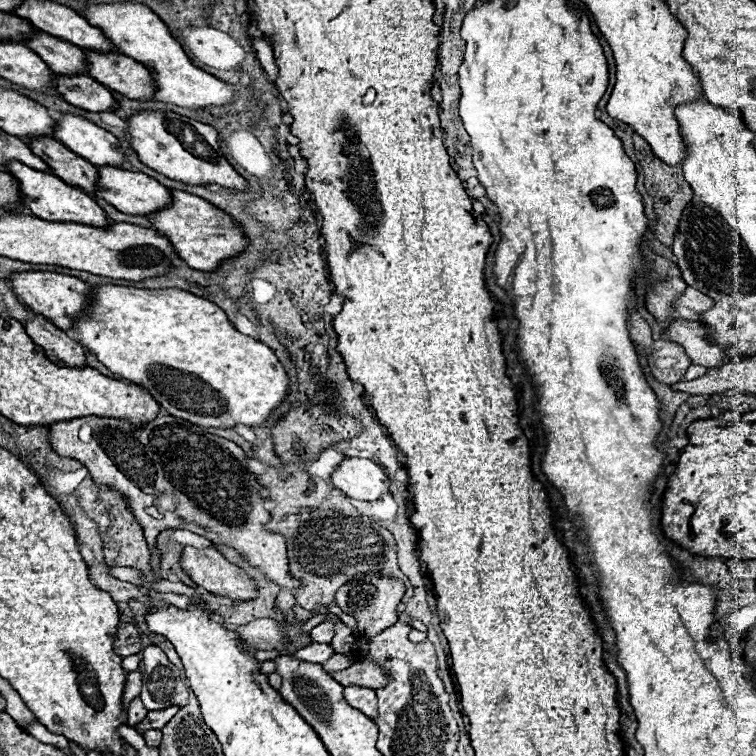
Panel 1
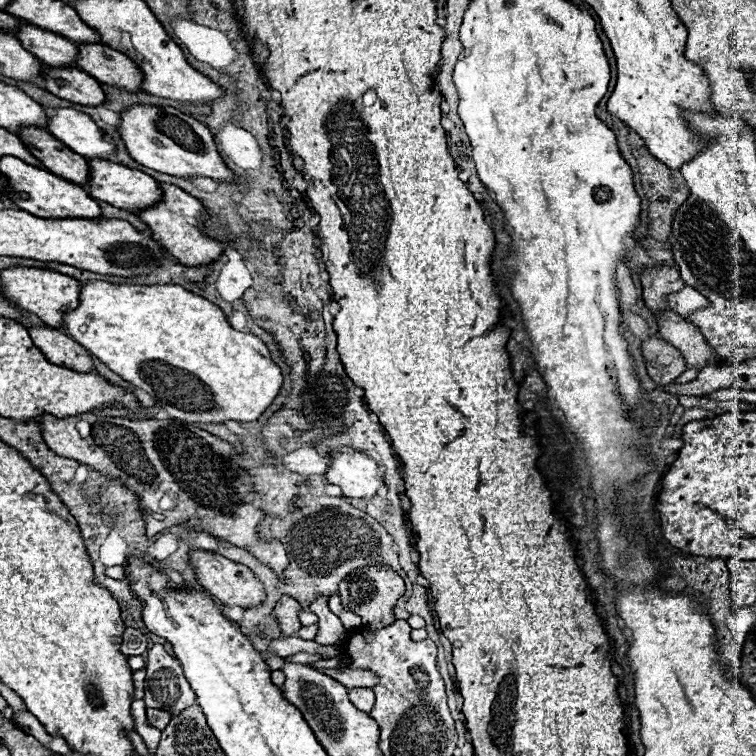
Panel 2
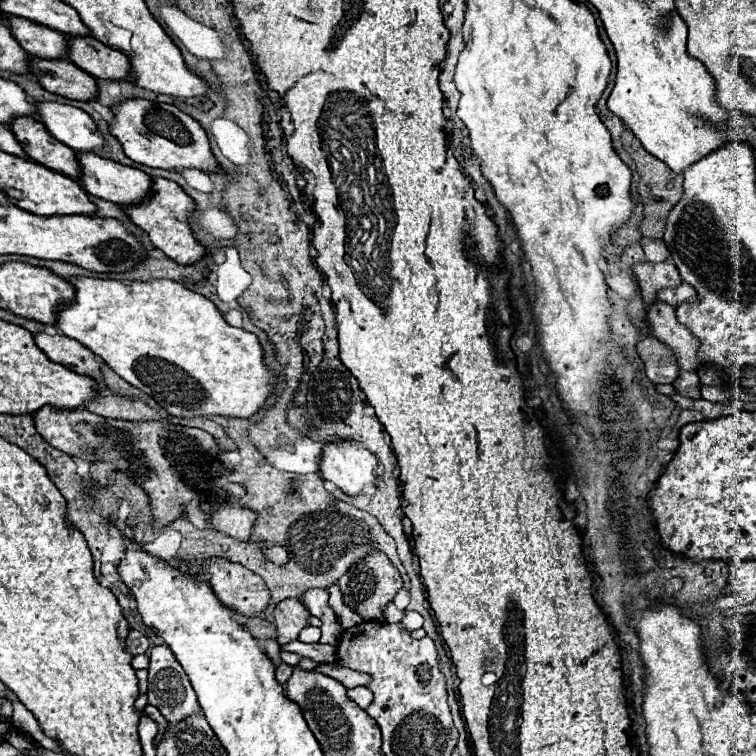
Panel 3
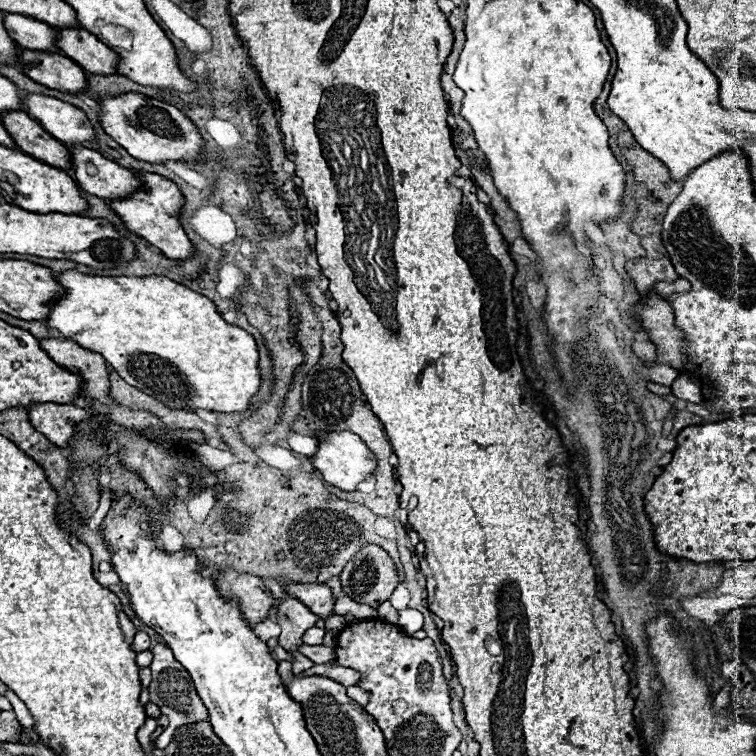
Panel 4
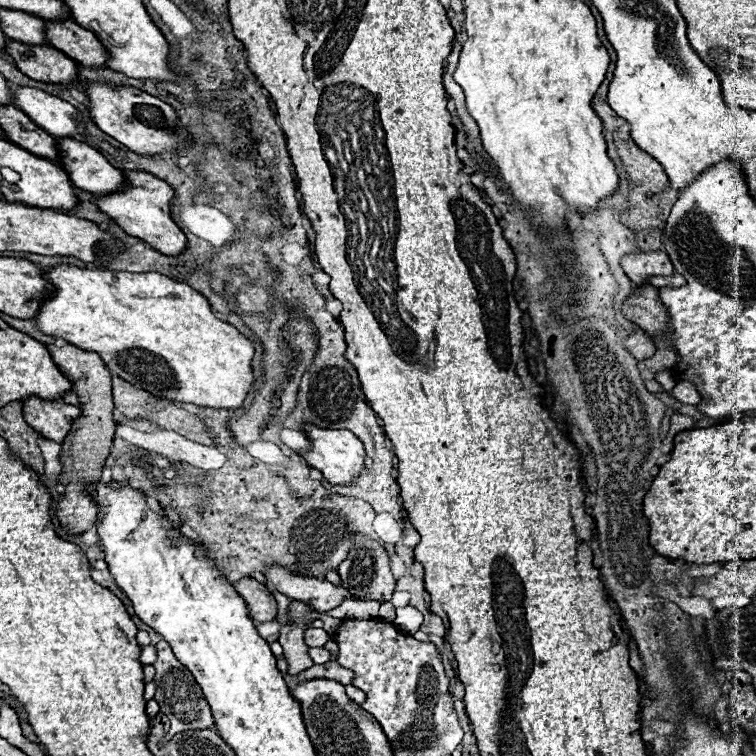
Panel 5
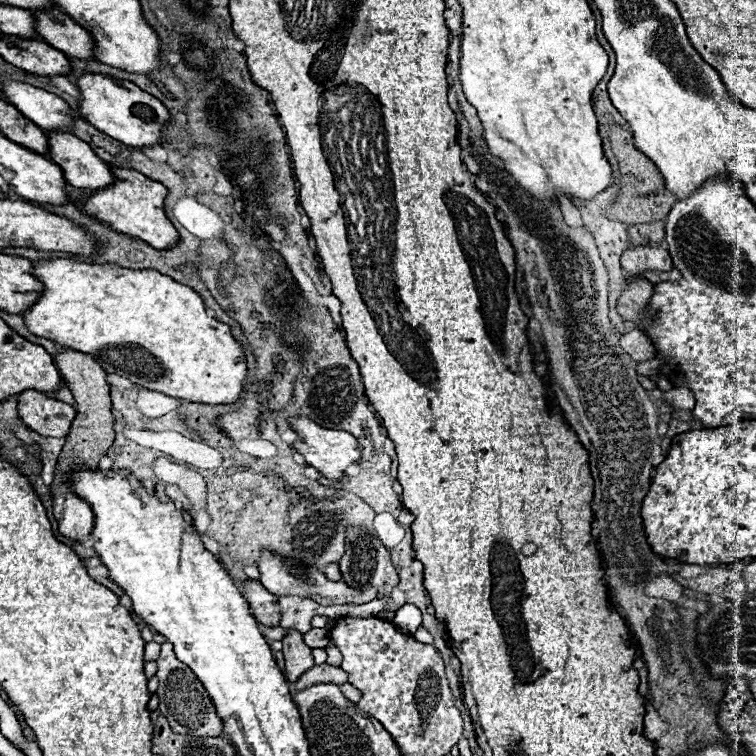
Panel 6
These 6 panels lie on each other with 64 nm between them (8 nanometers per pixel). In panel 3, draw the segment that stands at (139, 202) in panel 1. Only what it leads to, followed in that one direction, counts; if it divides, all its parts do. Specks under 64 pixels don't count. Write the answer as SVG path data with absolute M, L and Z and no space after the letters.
M80 152L78 158L80 158L80 166L82 166L80 180L84 184L84 190L96 198L126 206L126 204L136 204L136 202L148 200L148 196L152 194L152 178L148 174L144 174L142 170L116 164L112 160L100 158L98 154L90 154L90 152Z

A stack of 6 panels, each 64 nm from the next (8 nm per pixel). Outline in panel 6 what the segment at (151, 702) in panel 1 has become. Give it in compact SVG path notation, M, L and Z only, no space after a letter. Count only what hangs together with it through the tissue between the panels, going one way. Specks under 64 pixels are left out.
M162 642L160 658L156 662L158 662L158 672L156 672L158 692L156 694L160 698L158 710L168 718L172 732L192 734L192 736L220 736L222 734L222 720L218 718L214 704L208 698L208 692L198 682L194 672L174 656L172 644Z

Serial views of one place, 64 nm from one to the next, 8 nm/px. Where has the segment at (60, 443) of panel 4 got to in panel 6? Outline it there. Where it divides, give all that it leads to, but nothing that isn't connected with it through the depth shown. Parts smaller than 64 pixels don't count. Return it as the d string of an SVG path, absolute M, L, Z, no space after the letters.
M26 390L18 396L18 412L28 428L40 436L52 438L66 436L76 416L76 410L70 404L48 398L46 394L34 390Z

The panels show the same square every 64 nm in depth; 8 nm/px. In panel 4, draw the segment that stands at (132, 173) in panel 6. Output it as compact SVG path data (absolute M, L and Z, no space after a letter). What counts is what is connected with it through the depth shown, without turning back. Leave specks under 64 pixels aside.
M140 172L140 176L144 182L142 190L138 190L132 198L108 200L110 208L118 212L118 216L124 220L128 230L146 238L152 246L160 248L164 256L172 256L172 260L180 260L180 258L188 260L188 256L194 256L194 246L178 220L178 214L184 206L182 192L176 188L176 184L172 184L170 180L164 180L162 176L148 174L148 172Z

